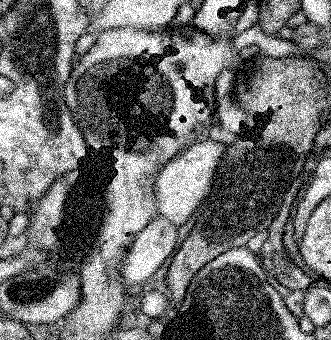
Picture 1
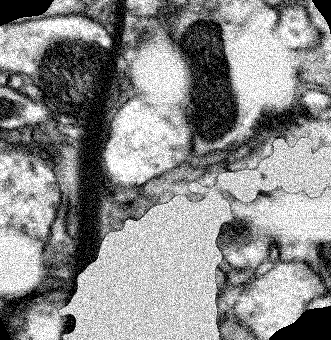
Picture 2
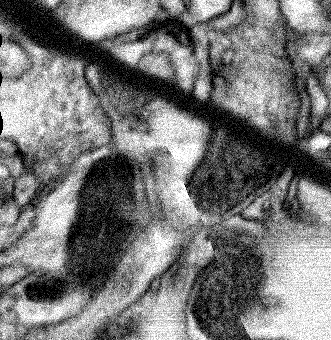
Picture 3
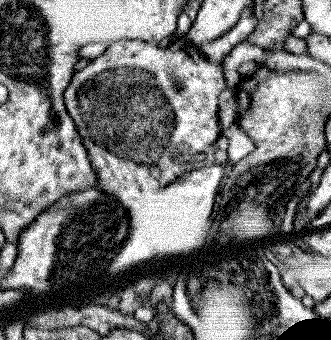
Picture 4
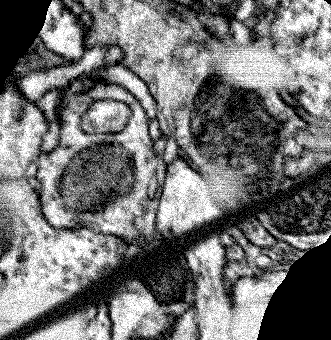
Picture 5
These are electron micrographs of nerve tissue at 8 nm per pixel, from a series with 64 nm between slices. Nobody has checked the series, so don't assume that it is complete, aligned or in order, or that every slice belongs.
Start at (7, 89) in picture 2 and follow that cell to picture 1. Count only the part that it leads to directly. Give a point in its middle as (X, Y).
(324, 306)

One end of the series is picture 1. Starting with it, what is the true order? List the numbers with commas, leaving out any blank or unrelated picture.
1, 4, 3, 5, 2

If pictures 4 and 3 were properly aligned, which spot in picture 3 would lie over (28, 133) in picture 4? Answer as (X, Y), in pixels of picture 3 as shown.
(48, 107)

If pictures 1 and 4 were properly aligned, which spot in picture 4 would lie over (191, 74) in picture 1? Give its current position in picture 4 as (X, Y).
(191, 94)

